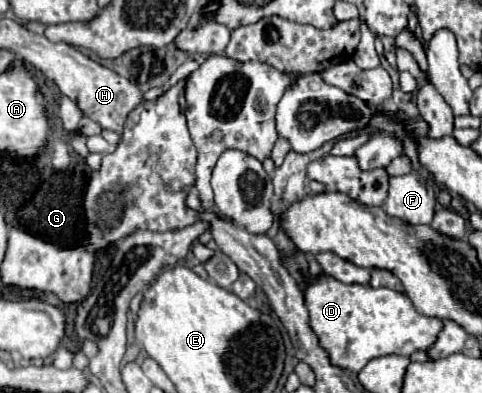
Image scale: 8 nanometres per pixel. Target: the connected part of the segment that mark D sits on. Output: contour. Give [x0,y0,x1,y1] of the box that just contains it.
[303,273,443,373]

